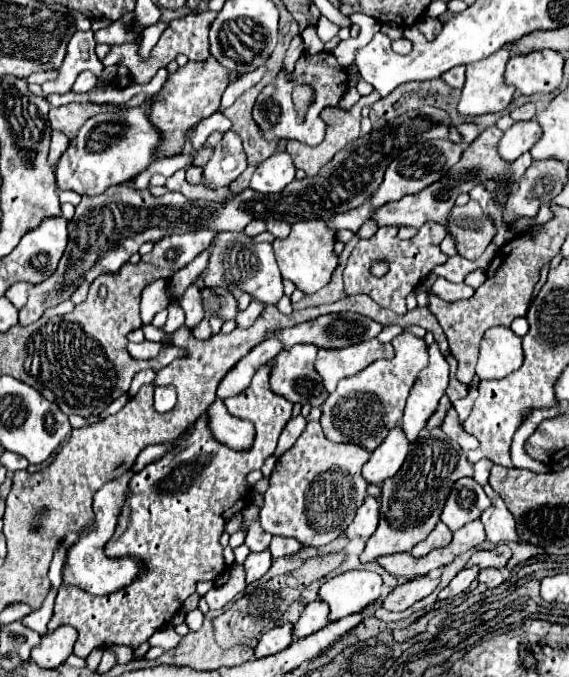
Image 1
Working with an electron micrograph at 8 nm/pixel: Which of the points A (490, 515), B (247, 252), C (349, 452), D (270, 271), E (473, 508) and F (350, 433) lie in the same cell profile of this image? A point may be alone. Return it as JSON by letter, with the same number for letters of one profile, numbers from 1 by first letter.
{"A":1,"B":2,"C":3,"D":2,"E":4,"F":5}

